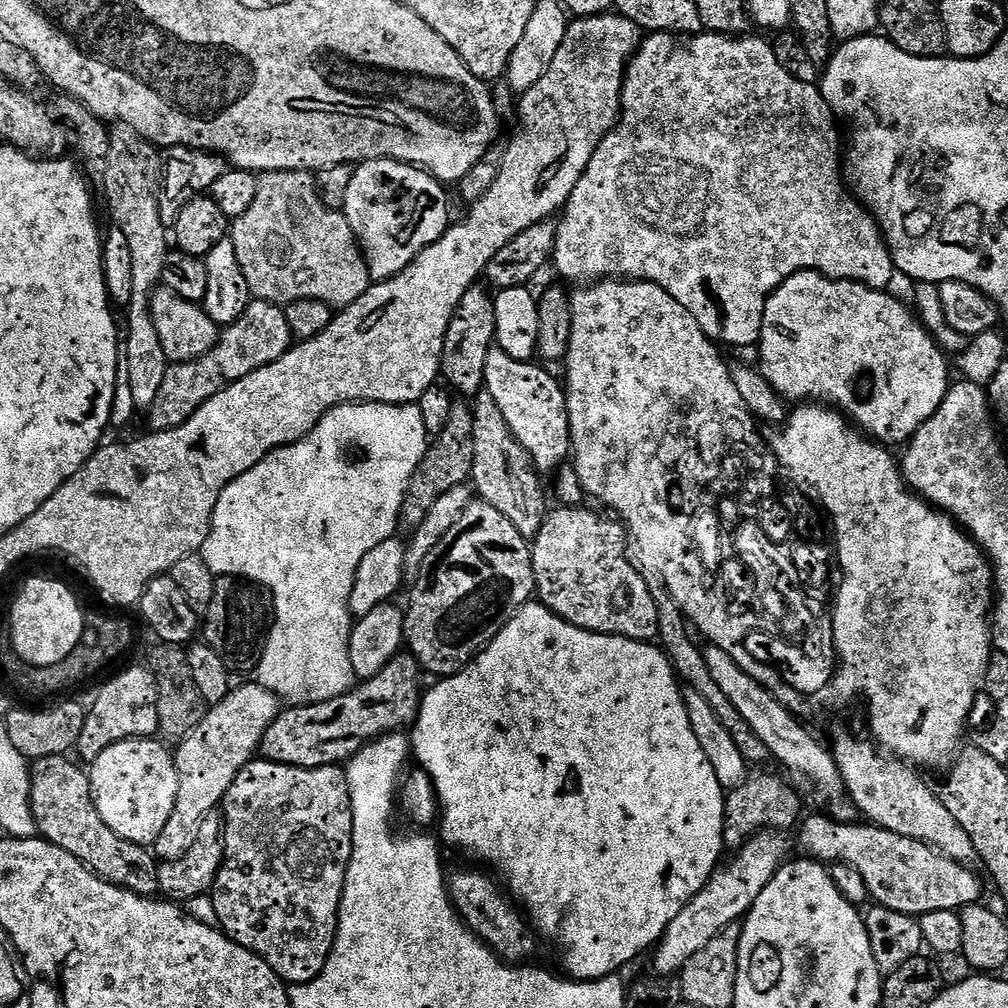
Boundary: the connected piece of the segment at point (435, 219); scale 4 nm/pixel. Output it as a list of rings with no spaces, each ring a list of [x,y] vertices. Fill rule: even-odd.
[[[370,160],[361,163],[353,171],[350,186],[346,191],[343,206],[344,217],[350,222],[356,243],[368,263],[368,275],[373,281],[388,280],[417,256],[422,249],[428,248],[450,227],[448,220],[448,196],[445,185],[410,164],[400,164],[396,160]]]

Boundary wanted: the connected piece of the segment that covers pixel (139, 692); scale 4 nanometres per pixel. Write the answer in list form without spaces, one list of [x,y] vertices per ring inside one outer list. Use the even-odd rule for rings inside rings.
[[[147,666],[141,668],[128,668],[125,672],[120,672],[117,676],[112,676],[100,688],[100,693],[96,696],[96,701],[91,705],[87,705],[84,713],[84,721],[82,722],[82,734],[78,734],[78,742],[76,743],[75,755],[80,755],[79,759],[85,765],[90,766],[98,758],[98,754],[102,754],[102,750],[106,750],[110,746],[114,746],[118,742],[126,742],[127,740],[147,740],[155,737],[160,731],[160,723],[158,722],[158,686],[156,679],[152,673],[152,669]]]

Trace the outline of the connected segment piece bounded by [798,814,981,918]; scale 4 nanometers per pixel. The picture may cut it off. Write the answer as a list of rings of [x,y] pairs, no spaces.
[[[816,814],[820,816],[808,816],[805,815],[803,819],[799,821],[798,833],[800,832],[800,848],[805,857],[813,860],[819,860],[821,864],[827,866],[829,864],[837,864],[838,862],[846,862],[850,866],[854,866],[854,870],[858,870],[858,874],[862,876],[862,882],[866,884],[866,890],[869,897],[877,905],[889,908],[890,911],[894,911],[898,916],[907,916],[911,918],[919,918],[926,914],[934,914],[934,910],[950,910],[951,912],[957,911],[971,904],[977,903],[981,899],[980,896],[980,880],[972,872],[967,872],[969,869],[965,865],[957,864],[955,860],[948,859],[942,853],[937,852],[936,849],[929,847],[928,844],[918,842],[914,838],[906,838],[902,834],[890,834],[890,830],[885,828],[878,828],[871,822],[853,822],[850,824],[839,824],[836,820],[832,819],[826,814]]]

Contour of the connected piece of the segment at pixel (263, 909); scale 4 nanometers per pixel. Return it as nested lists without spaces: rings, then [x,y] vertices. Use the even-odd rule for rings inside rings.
[[[263,758],[249,760],[248,765],[236,775],[230,790],[226,790],[224,795],[222,835],[224,837],[224,861],[220,863],[220,869],[210,893],[220,931],[238,946],[242,946],[264,959],[274,970],[274,974],[289,985],[308,984],[315,976],[320,975],[320,971],[326,966],[328,956],[332,952],[332,944],[336,940],[344,879],[352,853],[352,803],[350,802],[347,771],[334,764],[321,768],[299,768],[298,766],[275,764]]]

